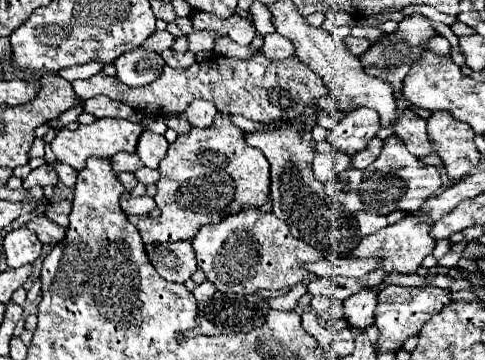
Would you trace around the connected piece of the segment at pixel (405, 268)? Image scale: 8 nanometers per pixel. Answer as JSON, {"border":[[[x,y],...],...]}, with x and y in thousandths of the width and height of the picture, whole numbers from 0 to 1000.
{"border":[[[835,597],[823,619],[802,625],[786,642],[773,642],[769,653],[757,653],[744,664],[744,675],[720,697],[715,708],[699,708],[691,697],[666,697],[670,714],[740,714],[740,719],[757,719],[757,714],[777,714],[786,719],[786,742],[798,758],[823,758],[823,764],[852,764],[860,758],[860,747],[868,742],[868,725],[897,692],[897,669],[885,653],[889,619],[860,619],[852,608],[852,597]]]}

